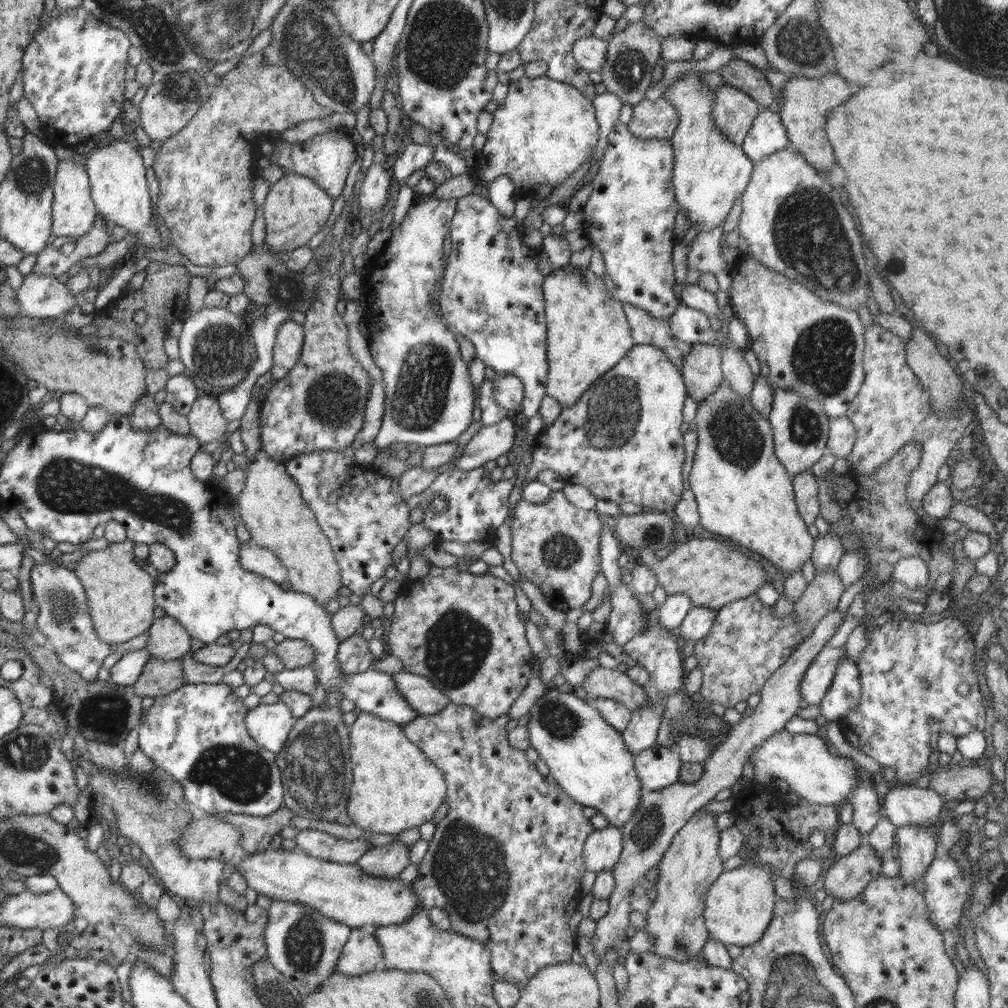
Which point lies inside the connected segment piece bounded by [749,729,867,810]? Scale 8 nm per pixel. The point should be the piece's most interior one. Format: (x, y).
(803, 765)

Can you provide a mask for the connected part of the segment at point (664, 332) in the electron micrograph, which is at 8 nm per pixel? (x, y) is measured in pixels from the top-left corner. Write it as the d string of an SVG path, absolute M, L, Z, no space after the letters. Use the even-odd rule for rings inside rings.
M623 304L623 310L627 322L631 326L631 335L636 345L652 345L663 350L664 354L680 370L683 365L683 358L690 352L688 343L678 340L668 328L668 319L652 318L644 310L636 306Z

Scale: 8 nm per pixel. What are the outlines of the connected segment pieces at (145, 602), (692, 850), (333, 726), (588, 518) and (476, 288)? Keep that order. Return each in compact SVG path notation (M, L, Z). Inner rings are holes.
M111 542L101 550L87 551L73 569L83 584L91 619L100 640L120 644L146 632L153 623L154 579L135 563L135 542Z
M702 809L696 811L674 835L671 845L657 864L659 877L655 887L658 895L646 913L644 929L652 938L651 951L661 957L678 962L689 961L701 952L709 938L703 917L705 898L712 883L723 871L723 860L719 855L719 834L722 830L718 828L715 817Z
M327 692L326 701L314 705L306 716L298 719L285 747L275 755L284 787L284 806L297 816L310 820L327 820L350 826L348 796L353 783L349 728L344 724L340 701L343 696Z
M561 490L552 491L543 503L531 503L522 497L513 509L514 517L510 522L512 536L511 559L534 586L557 608L565 613L580 609L592 594L591 584L601 571L599 540L602 522L605 520L595 510L582 510L574 506Z
M468 194L457 200L457 208L450 236L452 250L443 272L442 292L439 296L440 317L453 331L460 332L474 344L476 357L485 366L490 366L497 376L517 376L524 384L524 398L521 402L523 414L532 418L546 396L548 357L547 322L545 314L544 277L534 262L528 262L530 248L524 244L524 227L514 217L504 217L486 199Z

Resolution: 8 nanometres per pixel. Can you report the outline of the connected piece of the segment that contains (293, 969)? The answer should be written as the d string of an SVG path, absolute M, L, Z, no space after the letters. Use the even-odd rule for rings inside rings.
M272 900L264 932L267 960L284 975L288 984L302 995L313 993L337 968L342 947L348 942L351 929L304 903Z

